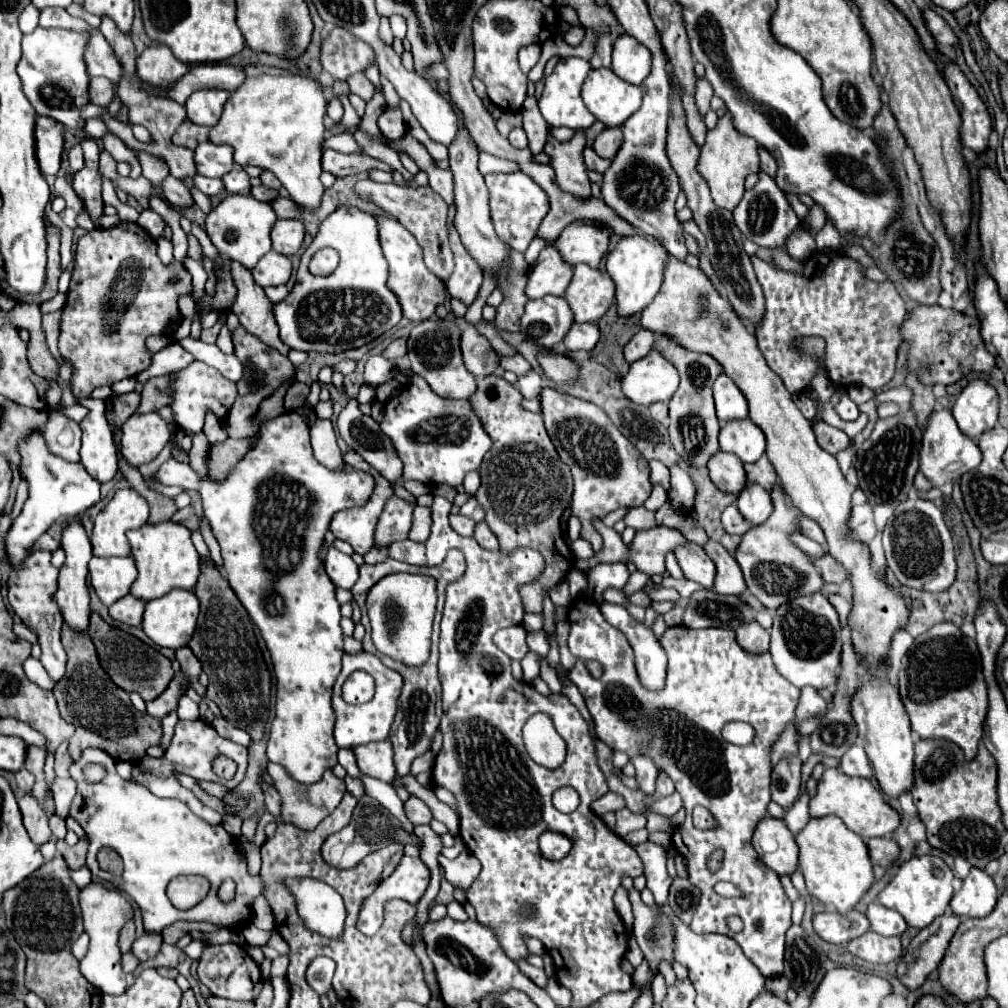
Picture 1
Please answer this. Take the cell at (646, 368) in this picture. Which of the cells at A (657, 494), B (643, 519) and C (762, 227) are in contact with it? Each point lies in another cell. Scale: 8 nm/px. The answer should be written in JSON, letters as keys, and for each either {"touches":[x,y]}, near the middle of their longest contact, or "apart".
{"A":"apart","B":"apart","C":"apart"}

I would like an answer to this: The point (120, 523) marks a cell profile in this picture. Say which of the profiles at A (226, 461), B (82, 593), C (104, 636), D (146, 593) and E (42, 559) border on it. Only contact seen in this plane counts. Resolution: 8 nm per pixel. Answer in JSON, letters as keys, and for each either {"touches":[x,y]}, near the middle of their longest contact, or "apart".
{"A":"apart","B":{"touches":[91,546]},"C":"apart","D":{"touches":[129,540]},"E":"apart"}

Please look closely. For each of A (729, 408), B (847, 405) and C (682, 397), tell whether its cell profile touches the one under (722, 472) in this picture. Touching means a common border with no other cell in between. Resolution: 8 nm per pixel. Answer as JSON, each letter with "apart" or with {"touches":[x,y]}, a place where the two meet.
{"A":"apart","B":"apart","C":{"touches":[708,459]}}

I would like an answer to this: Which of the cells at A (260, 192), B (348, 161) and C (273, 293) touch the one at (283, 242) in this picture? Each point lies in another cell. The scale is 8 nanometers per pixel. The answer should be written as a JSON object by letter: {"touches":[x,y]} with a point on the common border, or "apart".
{"A":"apart","B":"apart","C":"apart"}

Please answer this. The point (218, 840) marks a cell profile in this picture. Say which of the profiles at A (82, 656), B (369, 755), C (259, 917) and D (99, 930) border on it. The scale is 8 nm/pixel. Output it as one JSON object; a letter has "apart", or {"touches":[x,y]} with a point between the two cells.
{"A":{"touches":[96,749]},"B":"apart","C":{"touches":[252,907]},"D":{"touches":[119,890]}}

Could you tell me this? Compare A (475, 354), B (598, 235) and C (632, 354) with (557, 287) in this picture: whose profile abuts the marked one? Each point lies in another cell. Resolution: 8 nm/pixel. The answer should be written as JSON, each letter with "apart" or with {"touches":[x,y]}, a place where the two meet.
{"A":"apart","B":{"touches":[562,255]},"C":"apart"}

